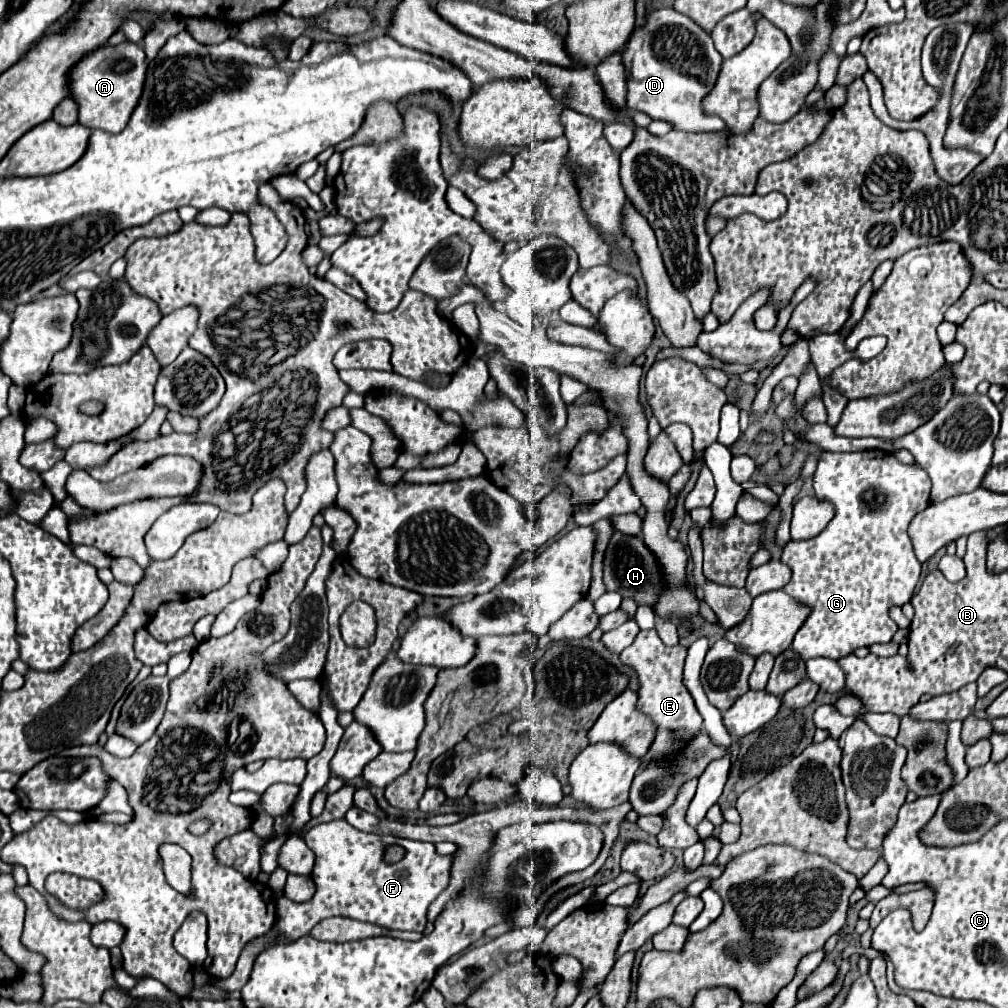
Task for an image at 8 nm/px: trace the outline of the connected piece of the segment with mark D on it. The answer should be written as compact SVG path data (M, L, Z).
M661 8L647 16L647 24L633 32L623 52L627 66L627 106L645 112L651 120L665 120L681 132L713 132L725 122L719 116L705 114L701 100L713 90L721 70L723 56L715 50L711 36L691 18L673 8Z

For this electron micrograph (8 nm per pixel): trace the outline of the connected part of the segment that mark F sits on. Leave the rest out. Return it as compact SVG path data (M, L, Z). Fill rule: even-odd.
M331 820L313 826L305 834L305 842L315 852L311 878L317 892L309 902L279 898L275 922L275 928L281 932L279 944L287 944L309 934L317 922L331 916L371 922L391 930L423 932L427 924L427 906L449 882L451 856L439 856L431 842L367 834L349 826L345 820ZM391 844L405 848L405 856L395 864L387 864L383 858Z

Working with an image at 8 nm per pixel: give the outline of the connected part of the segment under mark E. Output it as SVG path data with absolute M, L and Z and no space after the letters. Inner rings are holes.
M641 630L635 642L621 652L621 660L627 666L635 668L639 674L637 708L657 724L657 736L643 762L675 754L679 748L687 744L687 740L691 740L703 728L703 718L697 712L695 702L683 684L685 656L687 656L687 648L679 644L665 646L655 630Z

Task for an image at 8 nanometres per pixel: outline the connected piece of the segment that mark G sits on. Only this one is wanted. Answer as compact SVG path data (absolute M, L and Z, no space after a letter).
M883 450L835 454L823 452L813 474L819 500L835 504L835 518L815 538L789 542L781 562L791 566L793 578L783 588L795 600L813 608L793 640L801 658L845 658L857 648L883 644L893 638L897 624L889 618L891 606L911 600L921 574L907 526L929 502L929 476L915 464L901 464Z

